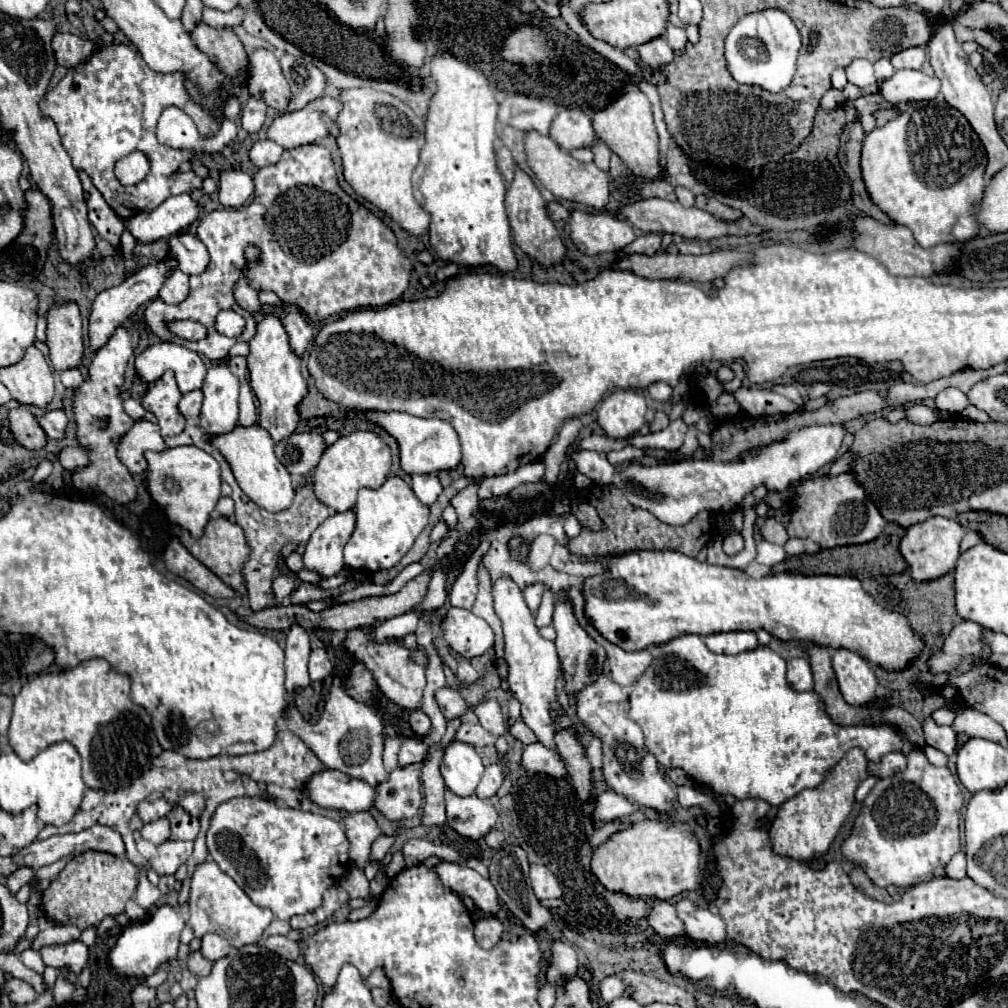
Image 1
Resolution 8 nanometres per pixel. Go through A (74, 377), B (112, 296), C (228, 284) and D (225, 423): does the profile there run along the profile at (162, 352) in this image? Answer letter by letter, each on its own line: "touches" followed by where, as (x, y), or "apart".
A: apart
B: apart
C: touches (184, 346)
D: touches (204, 379)

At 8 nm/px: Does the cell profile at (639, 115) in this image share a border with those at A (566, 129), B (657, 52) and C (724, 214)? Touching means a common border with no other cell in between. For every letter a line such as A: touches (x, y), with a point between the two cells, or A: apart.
A: touches (593, 127)
B: apart
C: apart

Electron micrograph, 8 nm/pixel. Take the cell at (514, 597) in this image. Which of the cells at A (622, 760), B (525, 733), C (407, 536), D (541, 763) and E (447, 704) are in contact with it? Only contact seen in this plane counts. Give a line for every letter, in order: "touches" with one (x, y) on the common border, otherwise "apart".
A: touches (577, 720)
B: touches (530, 728)
C: apart
D: touches (545, 744)
E: apart

